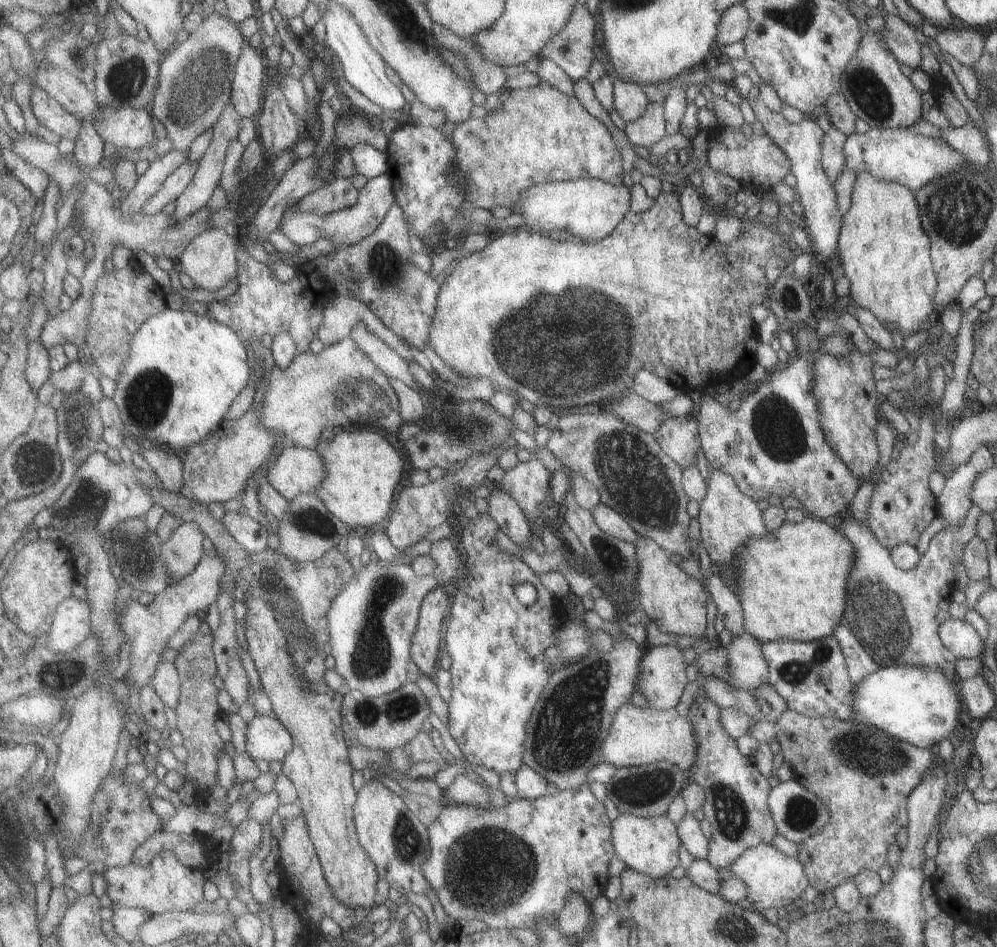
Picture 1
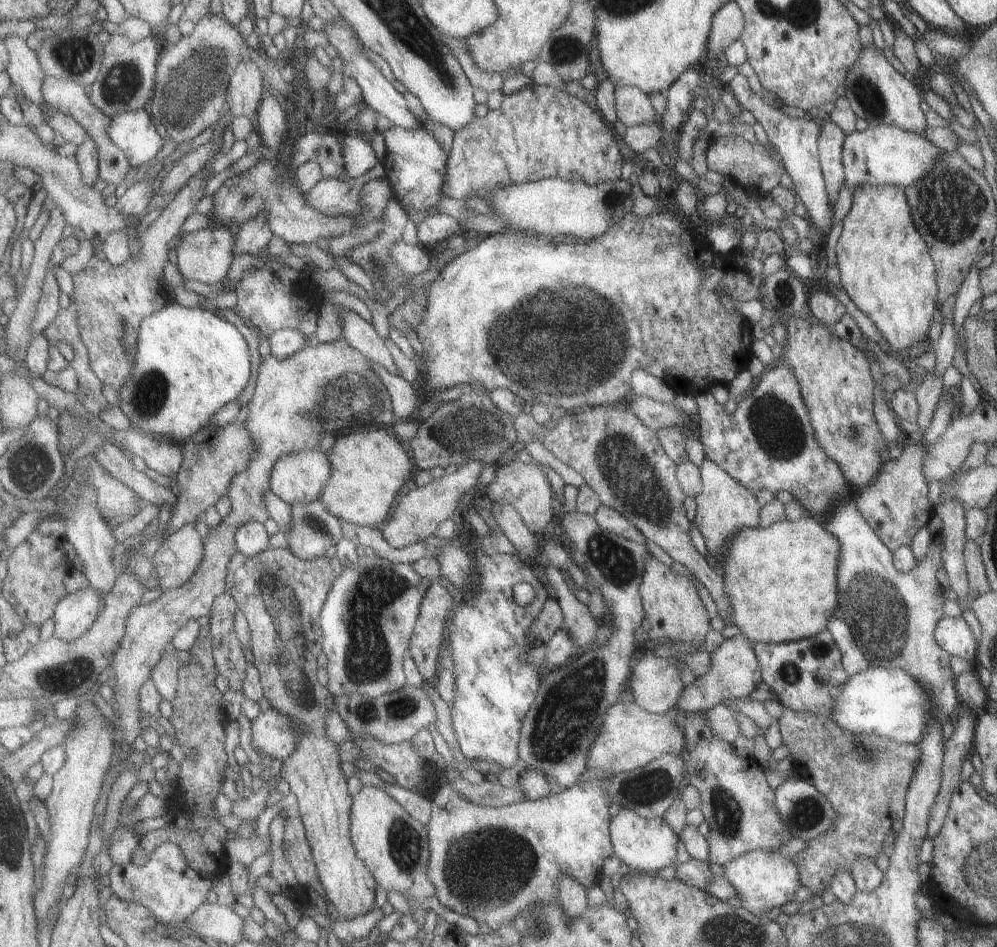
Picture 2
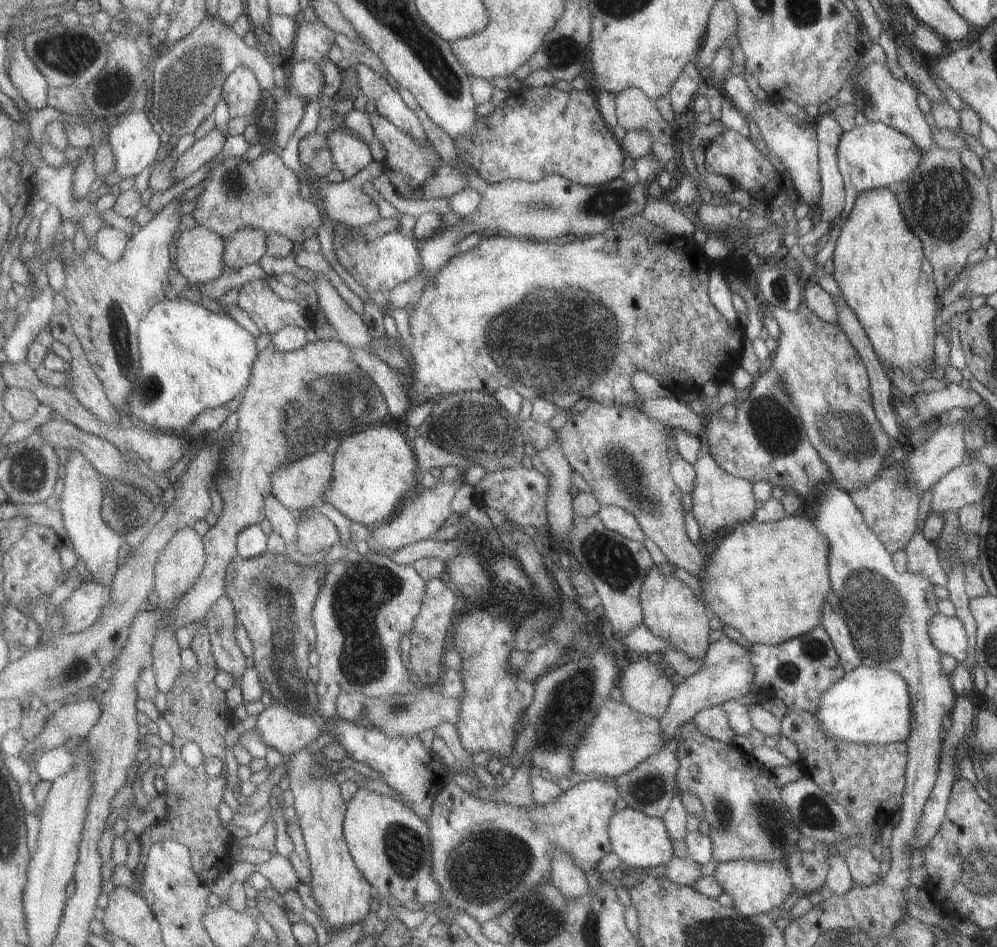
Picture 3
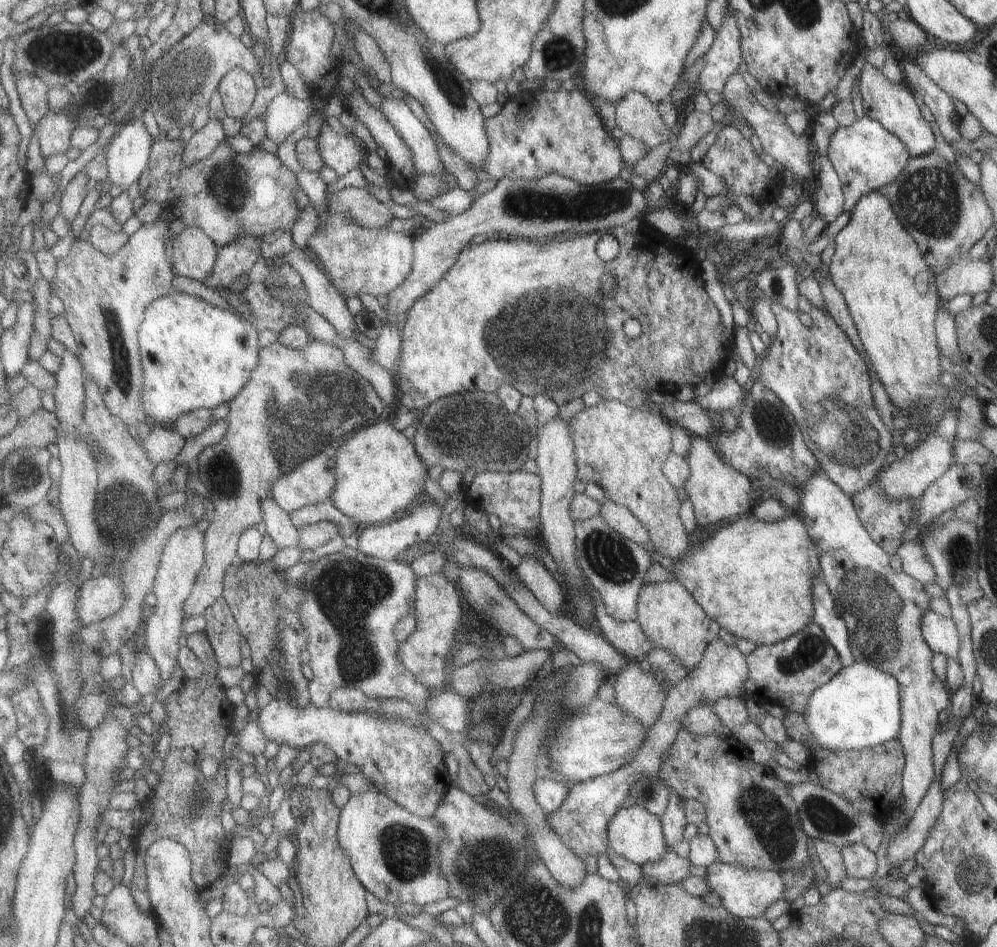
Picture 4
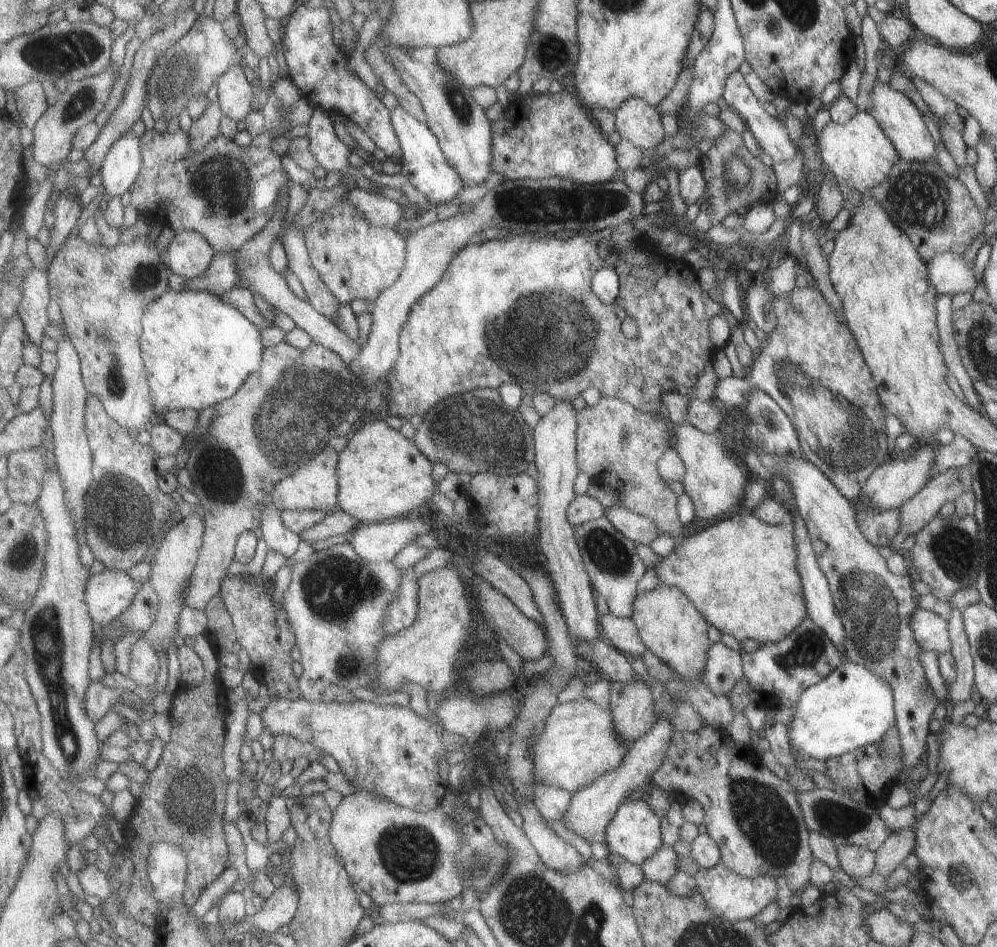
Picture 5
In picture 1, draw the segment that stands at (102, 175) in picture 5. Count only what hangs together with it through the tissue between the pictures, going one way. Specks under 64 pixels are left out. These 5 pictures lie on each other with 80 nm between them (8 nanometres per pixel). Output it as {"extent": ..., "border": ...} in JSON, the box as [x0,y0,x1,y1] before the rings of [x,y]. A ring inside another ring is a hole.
{"extent":[95,106,159,152],"border":[[[100,106],[95,129],[105,142],[116,150],[128,148],[140,152],[159,140],[154,134],[151,117],[149,109]]]}

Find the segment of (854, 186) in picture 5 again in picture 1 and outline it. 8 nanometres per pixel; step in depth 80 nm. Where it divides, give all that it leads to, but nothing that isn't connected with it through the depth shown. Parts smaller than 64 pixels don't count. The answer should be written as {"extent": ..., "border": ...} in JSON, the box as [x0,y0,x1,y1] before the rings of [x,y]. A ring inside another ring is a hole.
{"extent":[842,127,971,192],"border":[[[903,127],[869,128],[863,134],[852,133],[846,137],[842,154],[843,166],[847,170],[853,171],[855,177],[859,176],[861,172],[867,172],[875,180],[895,182],[905,186],[911,192],[921,188],[923,184],[927,184],[933,178],[945,176],[963,166],[971,166],[969,162],[965,162],[965,158],[961,154],[957,154],[942,139],[925,138],[912,134]]]}

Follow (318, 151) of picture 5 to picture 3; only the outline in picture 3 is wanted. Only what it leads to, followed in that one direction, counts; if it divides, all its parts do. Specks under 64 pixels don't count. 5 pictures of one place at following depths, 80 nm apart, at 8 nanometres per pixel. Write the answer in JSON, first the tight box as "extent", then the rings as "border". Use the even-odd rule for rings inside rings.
{"extent":[326,128,374,179],"border":[[[342,128],[331,130],[326,135],[335,169],[338,169],[345,179],[359,175],[359,172],[374,163],[369,150],[370,144],[365,144],[356,134],[345,132]]]}

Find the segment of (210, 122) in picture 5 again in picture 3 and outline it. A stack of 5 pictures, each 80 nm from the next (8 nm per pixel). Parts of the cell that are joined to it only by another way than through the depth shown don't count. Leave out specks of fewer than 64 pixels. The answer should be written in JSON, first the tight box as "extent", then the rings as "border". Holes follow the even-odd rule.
{"extent":[173,128,227,181],"border":[[[213,128],[201,140],[196,138],[193,145],[177,159],[175,170],[173,170],[173,180],[182,181],[189,178],[201,166],[211,162],[215,156],[219,156],[226,140],[227,136],[223,136],[223,132],[216,128]]]}

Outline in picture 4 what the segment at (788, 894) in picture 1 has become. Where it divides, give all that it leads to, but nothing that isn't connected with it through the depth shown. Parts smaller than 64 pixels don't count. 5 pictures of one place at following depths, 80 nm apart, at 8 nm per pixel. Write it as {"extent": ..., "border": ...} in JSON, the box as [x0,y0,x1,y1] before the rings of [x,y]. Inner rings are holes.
{"extent":[702,861,783,919],"border":[[[716,861],[705,867],[702,877],[707,882],[709,892],[719,897],[727,914],[739,919],[762,917],[766,908],[780,900],[783,895],[783,878],[780,872],[773,870],[751,870]]]}

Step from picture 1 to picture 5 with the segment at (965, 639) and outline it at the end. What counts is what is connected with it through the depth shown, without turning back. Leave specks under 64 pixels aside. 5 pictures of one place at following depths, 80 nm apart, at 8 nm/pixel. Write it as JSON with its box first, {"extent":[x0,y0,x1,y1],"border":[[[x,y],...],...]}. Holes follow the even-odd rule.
{"extent":[907,608,949,653],"border":[[[915,608],[909,614],[907,626],[915,644],[922,650],[933,653],[947,652],[949,638],[947,638],[947,622],[937,614],[921,608]]]}

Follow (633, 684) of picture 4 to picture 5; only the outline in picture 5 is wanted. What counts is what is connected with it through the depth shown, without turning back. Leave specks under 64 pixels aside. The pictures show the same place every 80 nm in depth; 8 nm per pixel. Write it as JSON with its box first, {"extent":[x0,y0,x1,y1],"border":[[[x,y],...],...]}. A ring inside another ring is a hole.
{"extent":[610,682,656,744],"border":[[[643,682],[611,683],[610,710],[619,738],[634,744],[656,722],[653,700]]]}

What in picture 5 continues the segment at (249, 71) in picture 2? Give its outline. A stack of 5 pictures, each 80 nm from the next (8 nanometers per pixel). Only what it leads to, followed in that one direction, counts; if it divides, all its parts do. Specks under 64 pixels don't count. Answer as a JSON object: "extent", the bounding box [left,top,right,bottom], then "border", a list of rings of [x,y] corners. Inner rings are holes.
{"extent":[217,65,255,124],"border":[[[241,65],[233,66],[218,79],[217,87],[222,114],[242,124],[250,115],[255,98],[253,84],[247,80],[245,70]]]}

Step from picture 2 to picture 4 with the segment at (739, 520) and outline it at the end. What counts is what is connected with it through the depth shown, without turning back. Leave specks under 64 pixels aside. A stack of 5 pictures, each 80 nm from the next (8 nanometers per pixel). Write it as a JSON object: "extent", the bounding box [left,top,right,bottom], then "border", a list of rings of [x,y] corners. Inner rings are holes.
{"extent":[682,433,754,526],"border":[[[689,433],[689,452],[684,460],[689,468],[689,476],[683,482],[682,488],[692,505],[696,526],[709,526],[721,520],[735,519],[747,514],[751,508],[751,491],[754,482],[738,469],[723,464],[711,437]]]}

